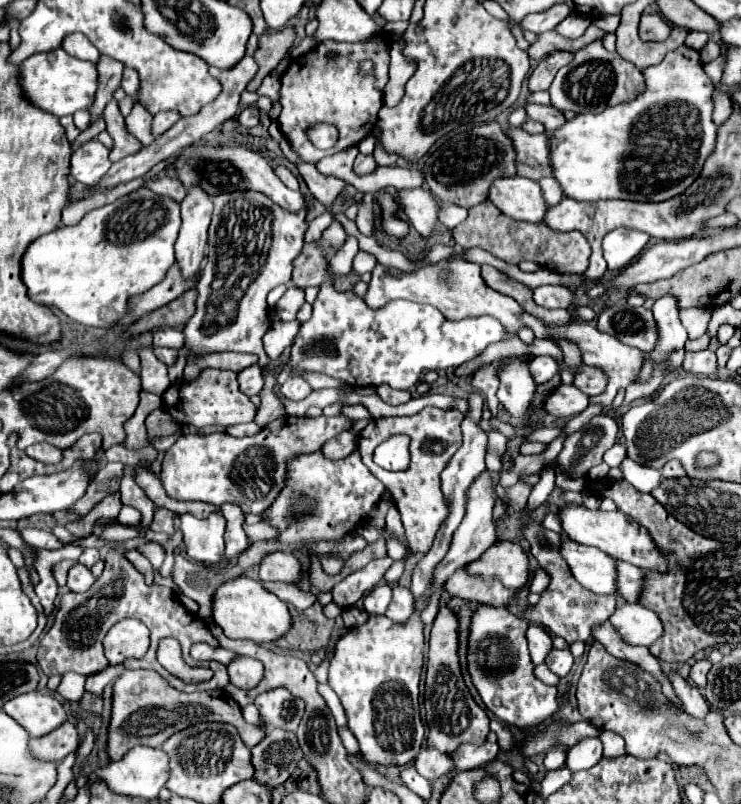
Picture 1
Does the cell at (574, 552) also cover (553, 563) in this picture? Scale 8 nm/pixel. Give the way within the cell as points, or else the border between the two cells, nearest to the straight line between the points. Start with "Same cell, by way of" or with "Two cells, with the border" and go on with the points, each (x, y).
Two cells, with the border (563, 540), (561, 540), (561, 556), (569, 564), (576, 581), (586, 589), (589, 589), (589, 592), (599, 596), (614, 596), (615, 600), (619, 601)

